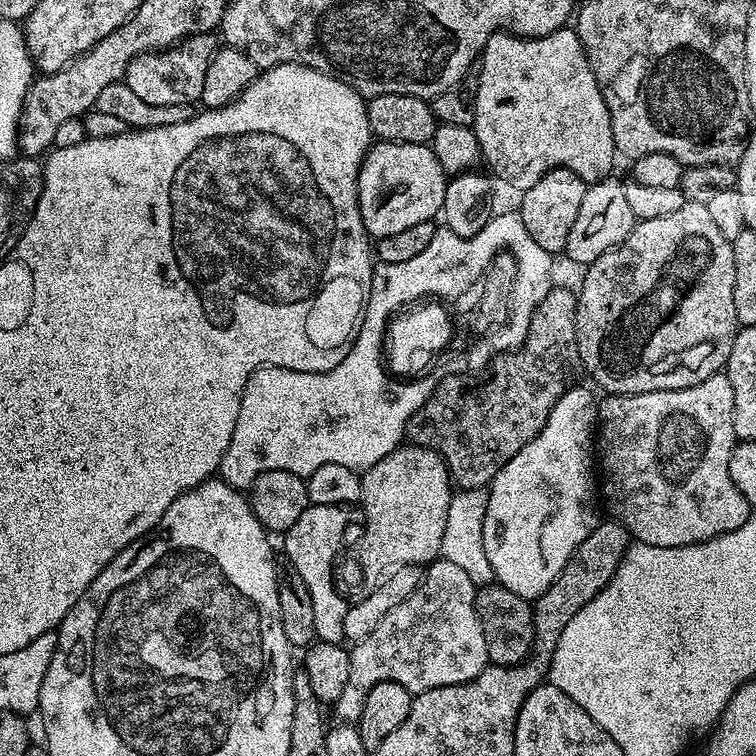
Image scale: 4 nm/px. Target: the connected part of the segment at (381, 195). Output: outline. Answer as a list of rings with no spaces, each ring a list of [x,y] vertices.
[[[376,142],[369,147],[356,179],[356,201],[360,203],[360,217],[369,237],[398,234],[441,215],[446,175],[435,154],[428,144]]]

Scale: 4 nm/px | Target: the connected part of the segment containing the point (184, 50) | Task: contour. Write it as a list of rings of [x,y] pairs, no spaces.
[[[212,34],[190,36],[163,52],[144,52],[128,63],[123,83],[128,84],[142,102],[150,102],[150,106],[195,105],[202,94],[207,67],[218,51],[215,39],[217,37]]]

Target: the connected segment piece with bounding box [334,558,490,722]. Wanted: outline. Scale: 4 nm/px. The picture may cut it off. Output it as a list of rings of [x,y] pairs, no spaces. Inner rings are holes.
[[[437,558],[427,565],[414,594],[410,594],[406,602],[390,610],[368,637],[351,645],[348,653],[350,682],[346,682],[346,690],[342,690],[342,698],[338,698],[334,705],[334,711],[340,715],[339,719],[344,722],[359,721],[360,715],[364,713],[366,698],[370,690],[378,686],[378,682],[387,680],[398,682],[415,694],[431,688],[464,684],[468,680],[473,680],[481,670],[489,667],[482,622],[475,608],[477,589],[477,581],[472,580],[470,574],[466,574],[466,570],[454,566],[454,562]]]

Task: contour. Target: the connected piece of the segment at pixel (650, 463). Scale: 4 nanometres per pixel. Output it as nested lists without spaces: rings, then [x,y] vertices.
[[[727,374],[711,376],[682,390],[647,392],[633,396],[609,395],[607,399],[608,401],[598,408],[598,464],[599,467],[600,464],[604,467],[604,496],[608,499],[609,506],[616,508],[615,515],[619,523],[628,529],[633,541],[659,548],[681,548],[687,544],[700,544],[704,540],[712,540],[716,536],[738,530],[738,526],[748,521],[750,505],[746,502],[746,498],[742,498],[742,494],[738,494],[738,486],[730,482],[728,473],[730,454],[733,446],[738,443],[738,437],[734,430],[734,390],[730,386]]]

